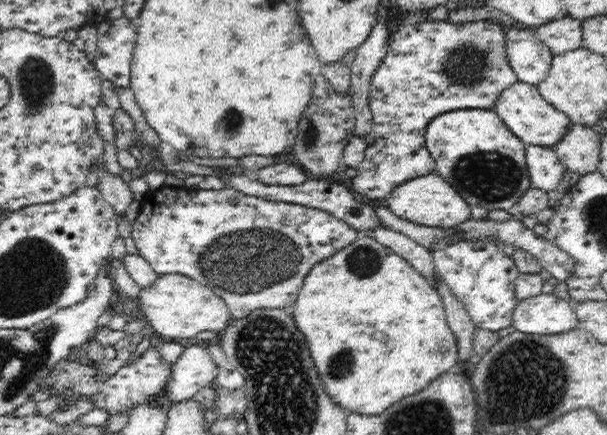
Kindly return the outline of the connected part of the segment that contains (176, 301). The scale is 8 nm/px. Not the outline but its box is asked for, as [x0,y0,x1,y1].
[138,273,232,342]

